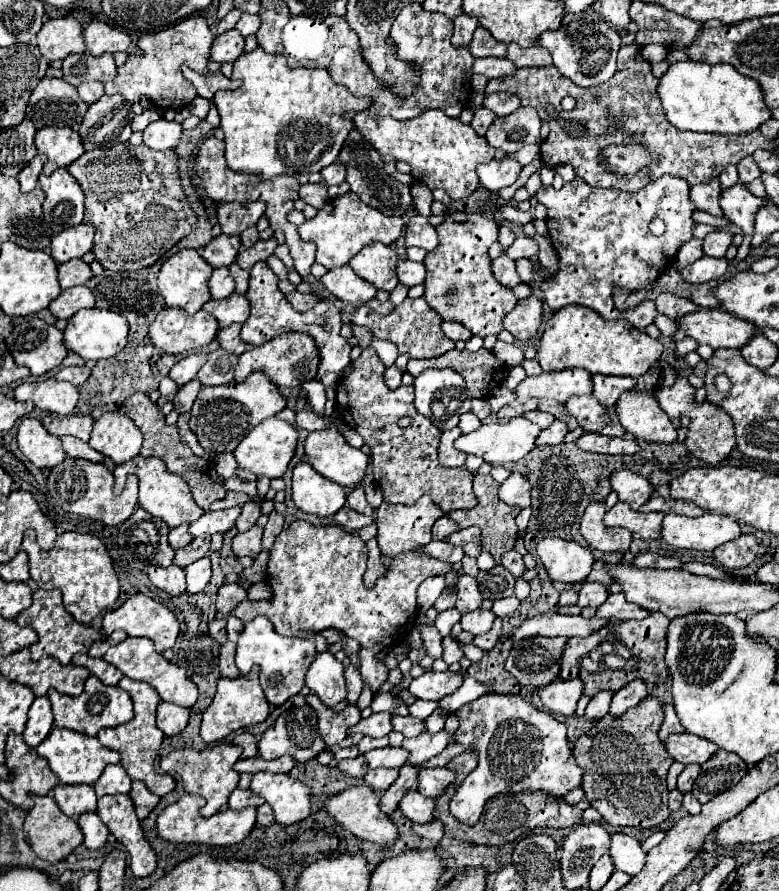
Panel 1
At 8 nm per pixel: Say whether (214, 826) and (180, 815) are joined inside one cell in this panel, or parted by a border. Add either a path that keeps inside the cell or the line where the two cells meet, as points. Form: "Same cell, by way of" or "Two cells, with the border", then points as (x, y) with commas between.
Same cell, by way of (196, 835)

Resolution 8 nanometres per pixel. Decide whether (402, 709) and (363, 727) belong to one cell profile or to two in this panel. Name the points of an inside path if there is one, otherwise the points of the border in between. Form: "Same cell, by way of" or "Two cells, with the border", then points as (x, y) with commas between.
Two cells, with the border (373, 713), (386, 711), (389, 712), (391, 715)

